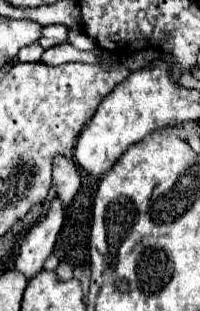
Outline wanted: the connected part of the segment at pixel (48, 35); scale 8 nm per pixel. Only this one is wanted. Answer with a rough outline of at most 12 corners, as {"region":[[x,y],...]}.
{"region":[[43,26],[41,46],[67,42],[67,26]]}

